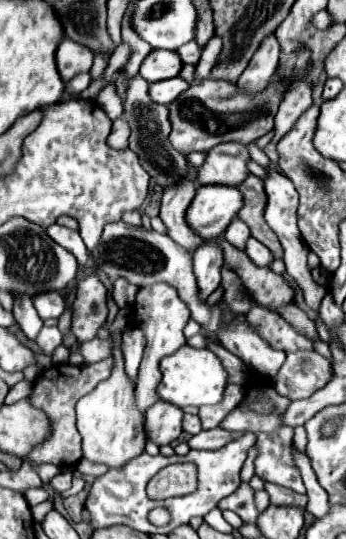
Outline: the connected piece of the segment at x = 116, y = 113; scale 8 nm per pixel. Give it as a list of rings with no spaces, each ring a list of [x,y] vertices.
[[[106,83],[98,95],[96,95],[96,105],[110,117],[110,119],[118,119],[122,117],[122,99],[114,87],[114,83]]]

